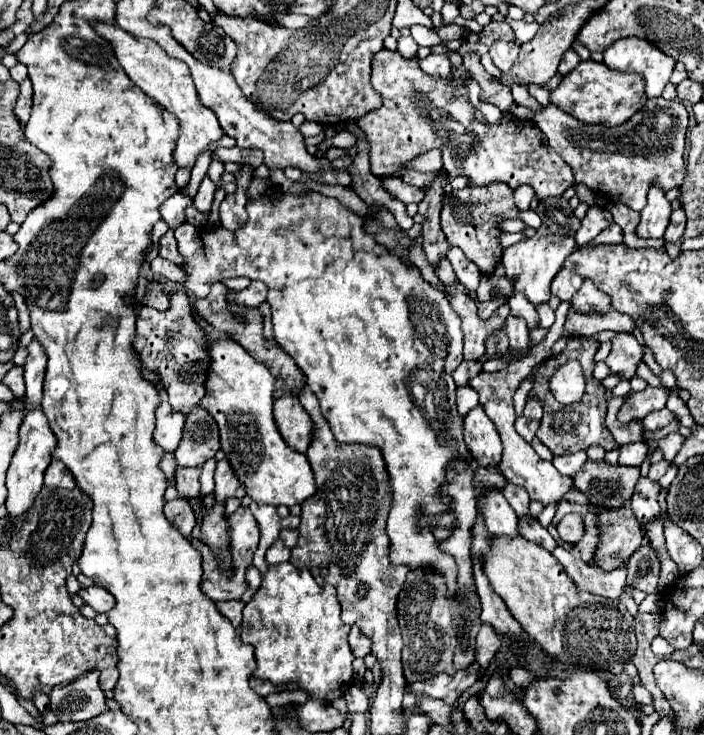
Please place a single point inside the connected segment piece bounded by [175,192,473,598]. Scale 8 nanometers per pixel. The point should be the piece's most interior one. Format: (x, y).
(378, 344)

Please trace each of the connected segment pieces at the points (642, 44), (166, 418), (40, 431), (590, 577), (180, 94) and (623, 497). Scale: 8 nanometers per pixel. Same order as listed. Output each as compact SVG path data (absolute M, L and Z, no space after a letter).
M621 38L611 44L603 56L611 70L641 74L645 80L645 94L649 98L661 96L675 68L675 60L671 56L641 38Z
M143 367L143 377L155 386L159 396L161 396L161 406L159 406L157 412L155 412L157 422L155 422L153 440L155 440L155 444L159 444L165 452L175 452L177 446L179 446L179 442L181 442L181 432L183 432L183 424L185 424L185 414L175 412L175 410L169 406L165 389L159 384L158 376L155 373Z
M43 410L27 412L21 422L21 428L19 428L19 446L17 446L11 466L7 470L9 496L7 496L5 506L7 506L7 512L11 518L19 520L19 518L23 518L25 512L29 512L33 508L33 502L43 488L43 474L51 462L51 454L53 454L55 446L57 446L57 440L49 428L49 422L47 422Z
M553 550L553 556L561 562L565 572L569 574L569 578L575 580L579 590L587 590L591 594L605 596L605 598L621 596L625 578L627 578L623 566L617 570L611 570L611 572L605 572L605 570L597 570L597 566L593 566L589 562L581 562L581 560L573 558L567 550Z
M95 24L95 30L105 40L109 38L109 42L111 42L111 46L115 50L115 56L117 56L119 64L123 66L123 70L129 74L129 78L147 96L151 96L153 100L157 100L159 106L163 106L165 110L169 110L171 114L177 116L181 128L179 128L177 146L173 150L173 158L175 158L175 162L177 162L179 168L193 168L197 156L201 152L205 152L205 148L211 148L219 138L223 138L225 132L221 130L221 126L219 126L217 116L213 114L213 110L201 106L187 64L181 62L181 60L175 60L175 58L167 56L155 42L133 38L131 34L127 34L119 26Z
M587 462L585 468L573 478L575 488L581 490L591 504L605 508L621 508L631 500L639 468L611 466L607 462Z

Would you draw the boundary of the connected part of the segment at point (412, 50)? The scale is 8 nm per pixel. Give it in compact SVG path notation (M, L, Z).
M409 36L409 38L399 38L397 40L397 50L405 56L405 58L409 58L409 56L413 56L413 54L417 54L417 44L415 44L415 40Z

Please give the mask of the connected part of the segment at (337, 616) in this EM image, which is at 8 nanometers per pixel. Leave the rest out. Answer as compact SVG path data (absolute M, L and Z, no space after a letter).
M277 564L269 566L269 572L263 576L259 592L245 604L243 610L243 624L241 624L241 641L255 646L255 660L257 670L253 672L255 678L269 680L273 686L281 684L297 684L299 688L307 690L311 698L331 702L339 698L347 688L353 684L353 668L351 662L353 652L349 646L349 626L341 622L341 606L335 598L333 586L319 586L309 570L299 570L293 564Z

